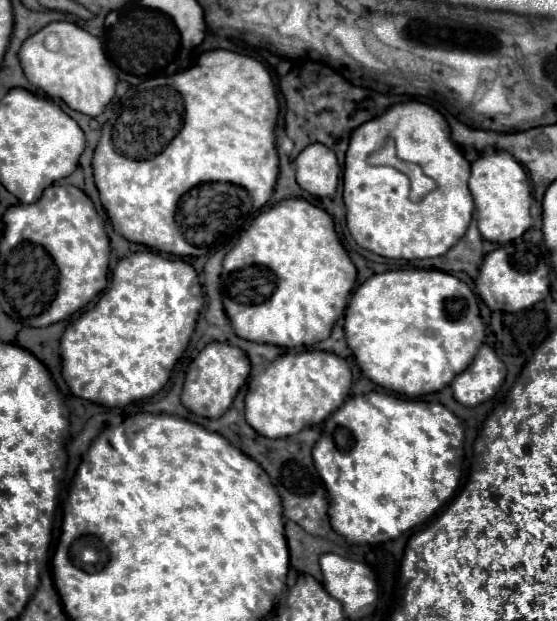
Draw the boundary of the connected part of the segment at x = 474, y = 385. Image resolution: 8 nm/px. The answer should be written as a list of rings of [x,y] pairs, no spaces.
[[[483,344],[471,366],[465,372],[457,374],[451,382],[453,398],[463,406],[477,406],[491,400],[501,388],[505,372],[507,370],[497,358],[495,350]]]

